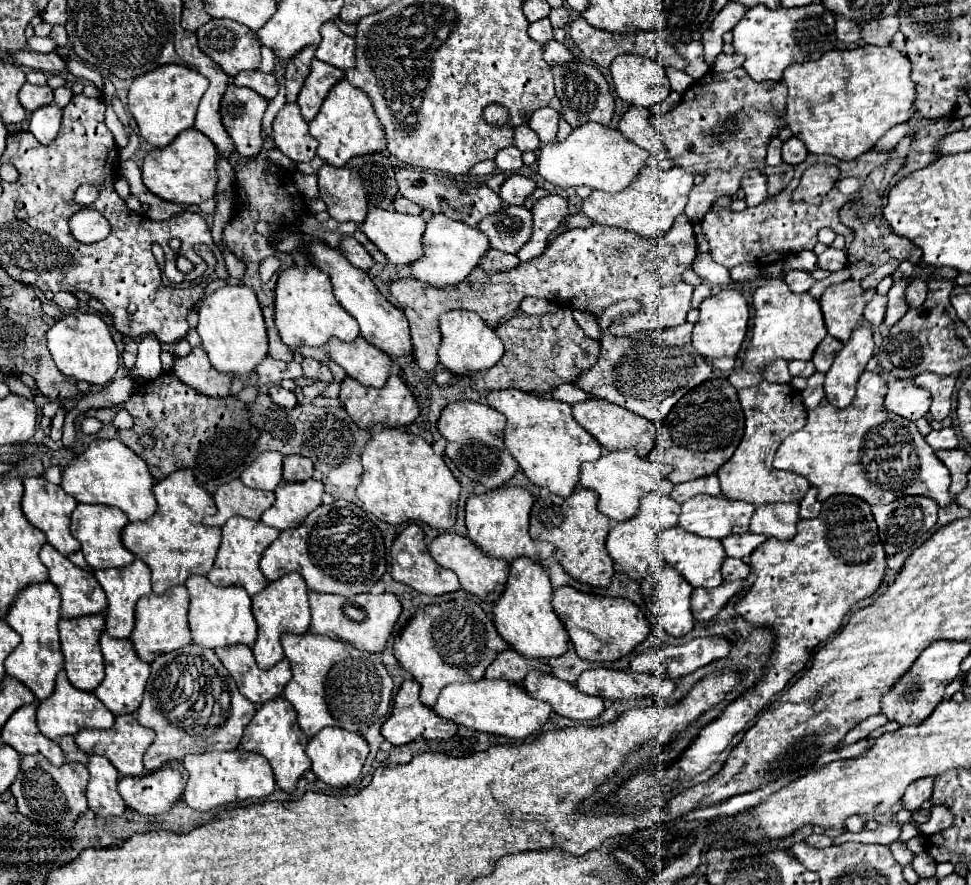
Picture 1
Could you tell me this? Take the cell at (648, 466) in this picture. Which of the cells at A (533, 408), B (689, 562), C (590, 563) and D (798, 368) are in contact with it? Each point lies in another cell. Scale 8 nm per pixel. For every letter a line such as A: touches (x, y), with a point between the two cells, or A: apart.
A: touches (586, 461)
B: apart
C: touches (597, 502)
D: apart

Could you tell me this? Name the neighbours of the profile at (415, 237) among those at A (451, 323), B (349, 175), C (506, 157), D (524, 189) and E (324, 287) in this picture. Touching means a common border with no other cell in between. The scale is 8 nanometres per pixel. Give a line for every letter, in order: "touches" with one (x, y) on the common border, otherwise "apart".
A: apart
B: touches (377, 207)
C: apart
D: apart
E: apart

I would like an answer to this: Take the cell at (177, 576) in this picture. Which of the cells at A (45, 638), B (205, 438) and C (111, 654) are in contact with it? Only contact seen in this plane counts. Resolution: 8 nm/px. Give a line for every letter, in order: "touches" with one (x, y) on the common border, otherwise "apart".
A: apart
B: touches (182, 469)
C: apart

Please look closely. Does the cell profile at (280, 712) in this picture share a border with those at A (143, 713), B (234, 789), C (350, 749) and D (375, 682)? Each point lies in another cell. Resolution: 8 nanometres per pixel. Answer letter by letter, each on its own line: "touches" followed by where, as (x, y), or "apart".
A: touches (247, 725)
B: touches (265, 759)
C: touches (307, 754)
D: touches (296, 716)

